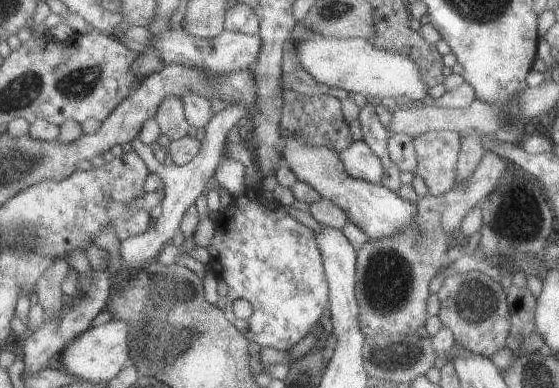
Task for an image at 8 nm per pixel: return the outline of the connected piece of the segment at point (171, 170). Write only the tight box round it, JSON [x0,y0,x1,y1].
[119,103,252,276]

